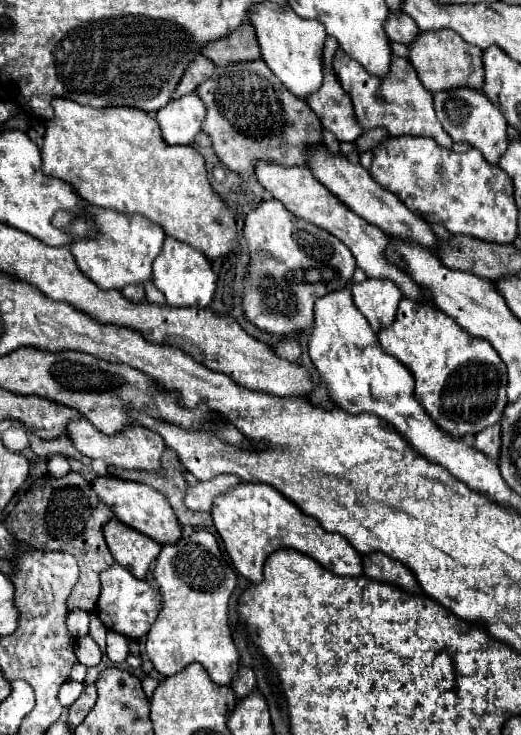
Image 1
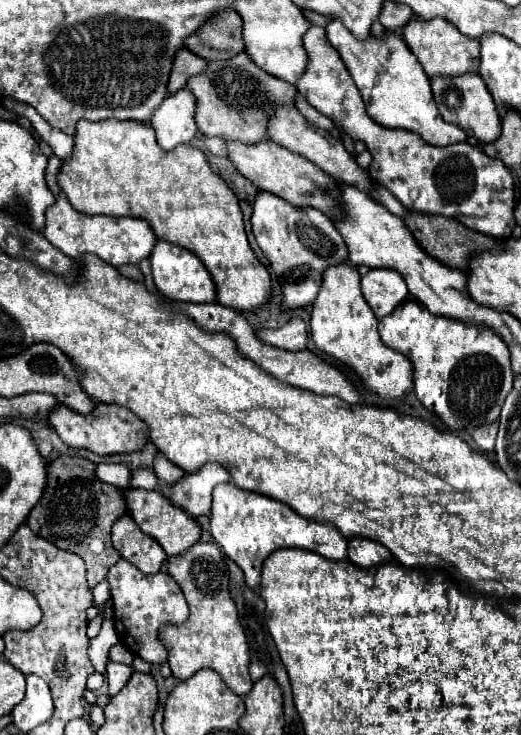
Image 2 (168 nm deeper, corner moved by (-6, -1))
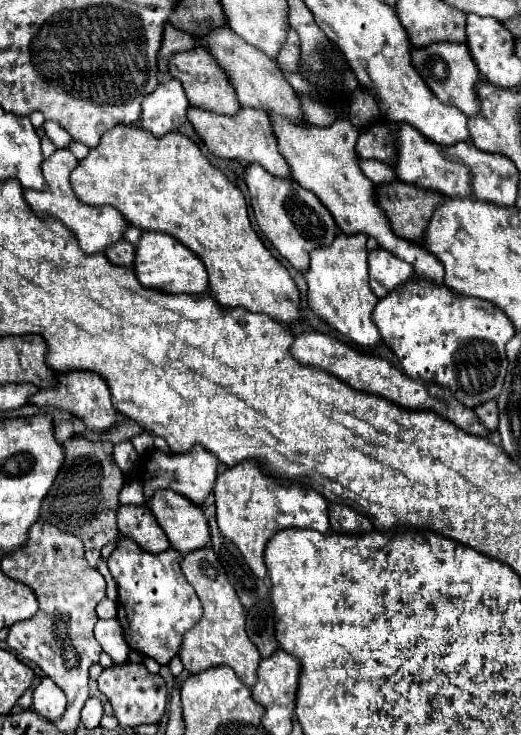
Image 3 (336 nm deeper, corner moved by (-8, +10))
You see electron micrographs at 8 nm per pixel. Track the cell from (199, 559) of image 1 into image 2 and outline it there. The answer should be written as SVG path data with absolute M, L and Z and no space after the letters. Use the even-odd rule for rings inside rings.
M199 540L185 554L167 560L169 576L179 584L189 604L189 620L183 624L165 624L159 628L159 640L167 648L167 662L179 680L187 680L197 670L211 668L239 696L253 686L249 678L249 646L243 628L237 622L237 608L229 596L229 568L215 542Z

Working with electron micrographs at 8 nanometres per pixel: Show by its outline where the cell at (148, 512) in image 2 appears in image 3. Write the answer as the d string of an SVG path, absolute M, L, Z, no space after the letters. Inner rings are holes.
M169 489L167 491L157 491L153 495L153 499L149 501L149 509L157 517L163 531L167 533L167 537L171 541L171 547L177 549L179 553L197 551L211 541L211 531L209 531L209 525L205 525L203 509L199 505L193 505L187 497L181 497L179 493L173 493Z

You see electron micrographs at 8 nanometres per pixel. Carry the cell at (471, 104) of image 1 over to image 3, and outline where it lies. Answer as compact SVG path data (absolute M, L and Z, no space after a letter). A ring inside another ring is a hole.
M433 43L425 47L411 47L411 61L417 69L417 73L423 77L427 87L447 105L459 107L465 115L477 115L479 101L475 93L475 83L479 81L477 65L473 65L473 59L469 55L469 49L465 43Z

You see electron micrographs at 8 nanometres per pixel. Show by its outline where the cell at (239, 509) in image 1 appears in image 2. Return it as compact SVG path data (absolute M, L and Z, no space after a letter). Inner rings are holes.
M223 484L213 490L209 530L223 552L243 570L249 588L257 588L261 584L261 564L279 548L311 550L333 562L347 560L347 540L339 536L333 524L315 524L313 520L299 516L293 508L287 508L287 504L261 496L263 494L235 488L235 484Z

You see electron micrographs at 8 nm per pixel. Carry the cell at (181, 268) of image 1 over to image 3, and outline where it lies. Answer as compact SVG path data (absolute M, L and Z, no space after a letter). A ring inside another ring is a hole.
M143 231L139 237L139 243L135 245L137 249L137 261L135 263L135 275L141 283L145 283L147 289L159 289L163 293L201 293L209 287L207 271L185 245L181 245L175 237L169 237L167 233L157 233L157 231Z

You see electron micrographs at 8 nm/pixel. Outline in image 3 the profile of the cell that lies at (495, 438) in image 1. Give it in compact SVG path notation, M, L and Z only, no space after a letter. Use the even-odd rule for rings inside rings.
M487 401L485 405L477 405L475 413L489 431L497 429L497 401Z

